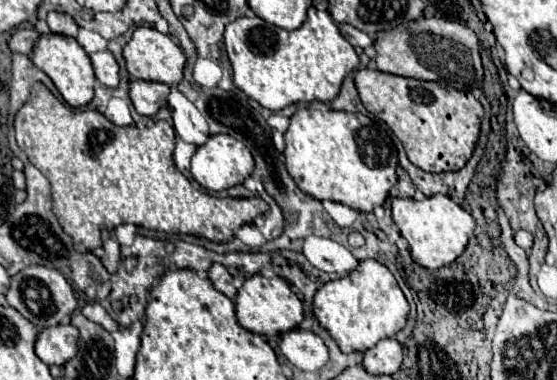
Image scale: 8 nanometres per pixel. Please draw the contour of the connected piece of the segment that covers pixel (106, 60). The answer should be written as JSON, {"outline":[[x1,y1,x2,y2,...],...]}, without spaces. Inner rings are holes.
{"outline":[[102,51,102,53,92,53,90,55,94,71,96,71,96,79,104,85,104,87,118,87,120,77,118,77,118,63,114,59,114,55,110,51]]}

